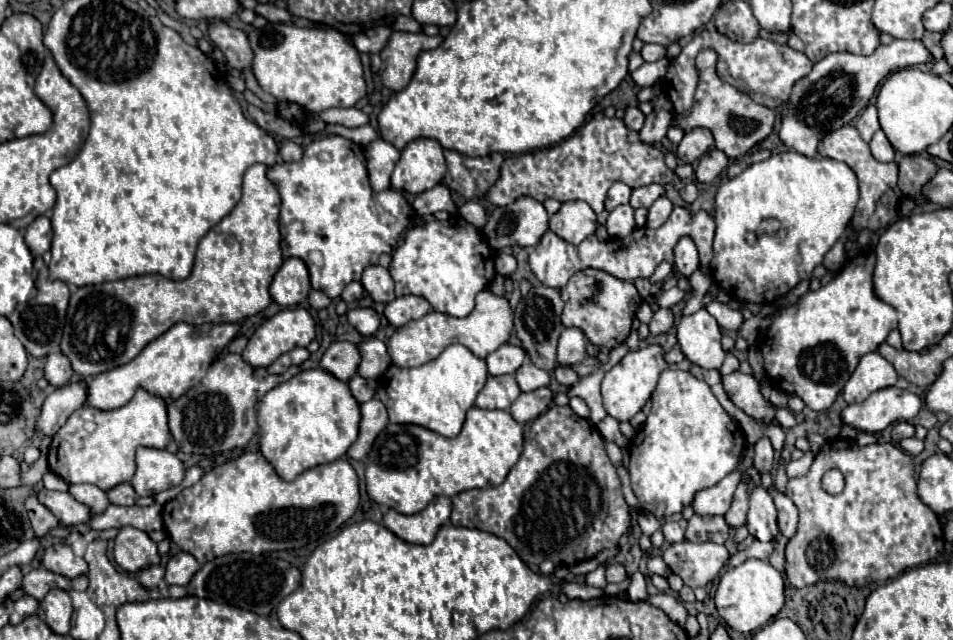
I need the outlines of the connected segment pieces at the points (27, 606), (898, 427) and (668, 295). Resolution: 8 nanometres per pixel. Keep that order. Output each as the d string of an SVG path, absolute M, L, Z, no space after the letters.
M22 596L14 602L14 614L10 616L10 624L20 624L24 618L34 614L38 608L38 600L32 596Z
M896 422L894 426L892 426L892 442L894 444L898 444L902 438L910 438L910 436L914 436L914 426L910 424L910 422Z
M670 288L670 290L664 290L664 292L658 294L658 296L648 296L644 302L648 302L648 304L658 304L660 308L670 308L670 306L678 304L678 302L684 298L684 294L686 294L686 292L682 292L680 288Z

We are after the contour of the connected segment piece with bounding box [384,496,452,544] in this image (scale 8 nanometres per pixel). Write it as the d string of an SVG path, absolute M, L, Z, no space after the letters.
M438 496L418 514L406 516L396 510L388 510L384 516L384 526L410 544L430 544L438 528L448 524L450 512L452 500L448 496Z

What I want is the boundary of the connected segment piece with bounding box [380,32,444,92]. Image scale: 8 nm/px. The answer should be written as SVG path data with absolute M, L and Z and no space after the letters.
M392 32L388 44L382 48L382 72L380 80L386 88L398 92L404 90L416 70L416 58L424 50L438 48L442 36L426 36L422 32Z

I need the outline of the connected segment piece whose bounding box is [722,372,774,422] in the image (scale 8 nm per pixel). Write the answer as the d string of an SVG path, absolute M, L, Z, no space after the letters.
M732 372L728 376L722 376L722 386L724 386L728 398L742 412L746 412L752 418L762 418L766 422L772 422L774 406L766 404L754 376L746 376L742 372Z

